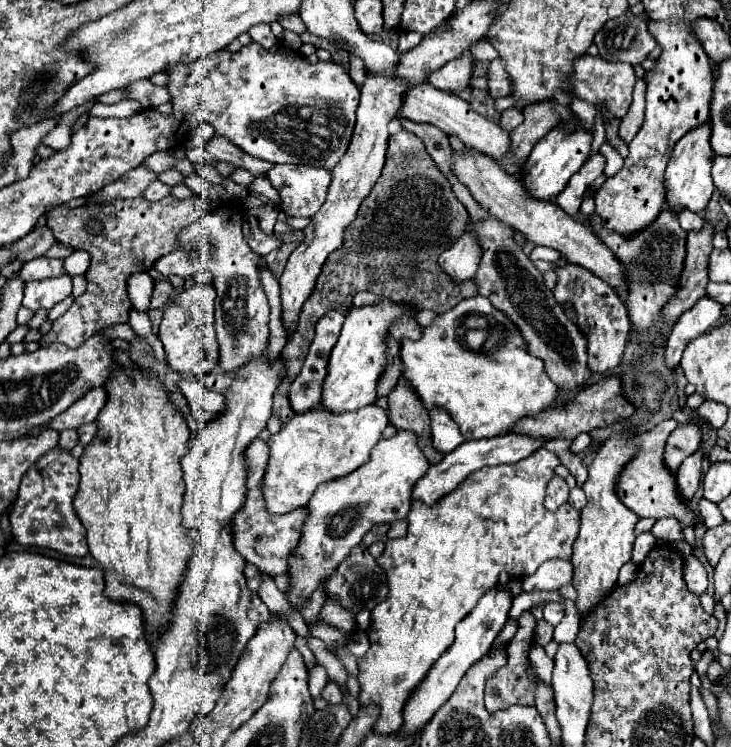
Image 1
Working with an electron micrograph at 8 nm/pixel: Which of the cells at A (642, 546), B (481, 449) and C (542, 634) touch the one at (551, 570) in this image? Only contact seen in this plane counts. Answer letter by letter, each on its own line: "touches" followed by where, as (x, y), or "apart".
A: apart
B: apart
C: apart

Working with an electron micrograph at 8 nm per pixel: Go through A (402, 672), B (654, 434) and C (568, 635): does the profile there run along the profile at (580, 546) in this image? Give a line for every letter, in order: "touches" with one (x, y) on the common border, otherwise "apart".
A: touches (576, 535)
B: touches (618, 475)
C: touches (576, 610)

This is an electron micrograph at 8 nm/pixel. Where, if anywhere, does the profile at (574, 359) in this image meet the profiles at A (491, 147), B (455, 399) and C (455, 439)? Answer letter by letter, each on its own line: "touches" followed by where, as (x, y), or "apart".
A: touches (425, 123)
B: touches (521, 337)
C: apart

